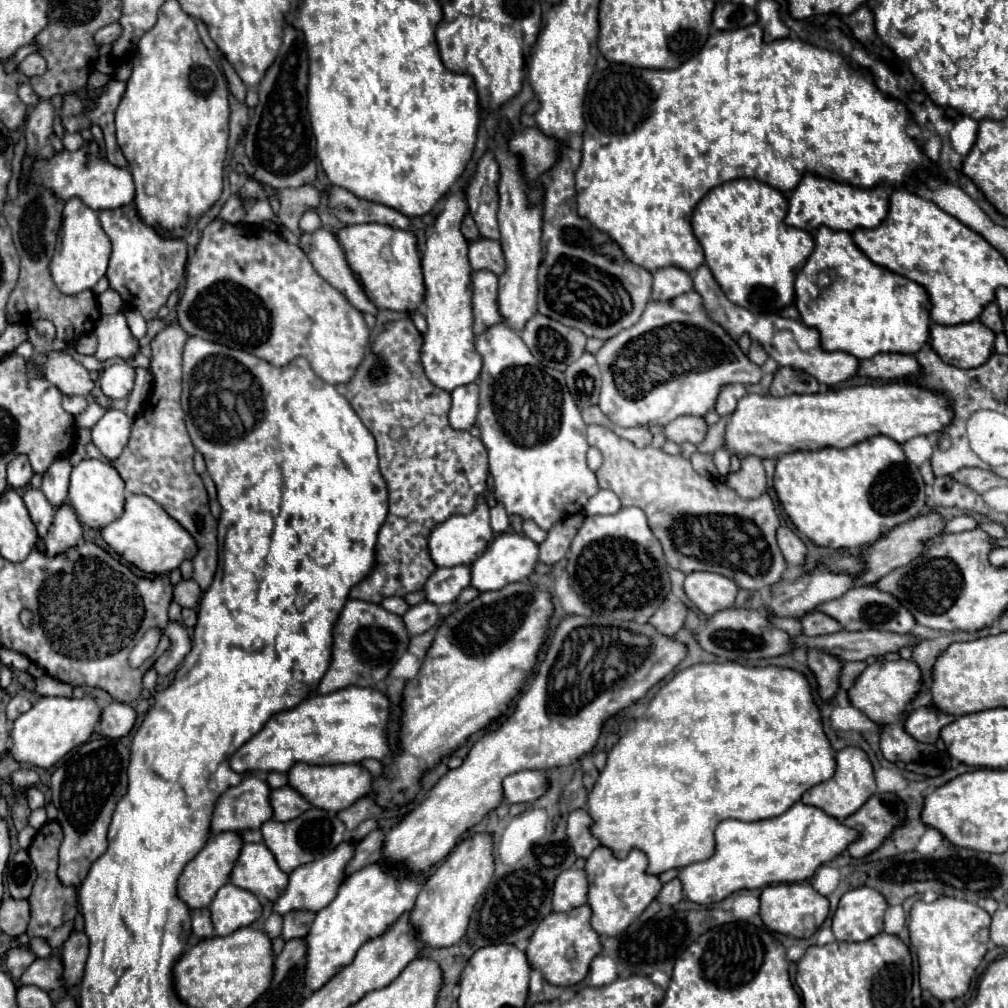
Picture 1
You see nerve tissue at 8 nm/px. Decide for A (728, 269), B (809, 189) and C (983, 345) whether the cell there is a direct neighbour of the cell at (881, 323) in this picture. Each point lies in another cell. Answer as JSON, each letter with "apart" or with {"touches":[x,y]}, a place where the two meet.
{"A":{"touches":[802,267]},"B":{"touches":[832,228]},"C":{"touches":[929,332]}}

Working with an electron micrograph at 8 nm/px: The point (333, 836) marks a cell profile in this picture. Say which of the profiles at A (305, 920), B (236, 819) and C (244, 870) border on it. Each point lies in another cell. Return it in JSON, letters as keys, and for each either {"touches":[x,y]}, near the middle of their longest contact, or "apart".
{"A":"apart","B":{"touches":[265,821]},"C":{"touches":[275,858]}}

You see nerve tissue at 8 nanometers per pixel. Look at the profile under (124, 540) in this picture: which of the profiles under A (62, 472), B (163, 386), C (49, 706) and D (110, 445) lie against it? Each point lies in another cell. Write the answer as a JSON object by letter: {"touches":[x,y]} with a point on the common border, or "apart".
{"A":"apart","B":{"touches":[171,517]},"C":"apart","D":"apart"}

